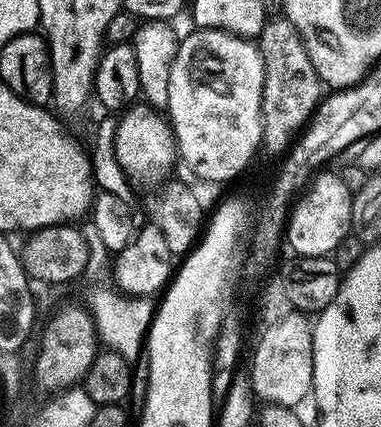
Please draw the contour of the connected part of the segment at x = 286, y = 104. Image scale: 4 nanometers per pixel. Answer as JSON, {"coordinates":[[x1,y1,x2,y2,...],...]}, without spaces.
{"coordinates":[[284,16,267,19,258,37,258,47,263,54,264,84,262,98,263,151,283,155,295,136,305,127,319,106,324,86,313,63,310,62,304,41,296,38,296,31]]}

